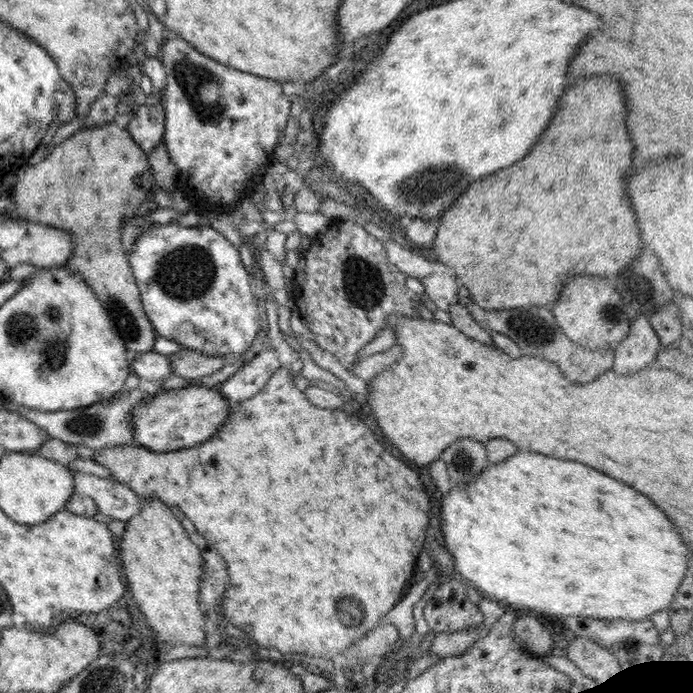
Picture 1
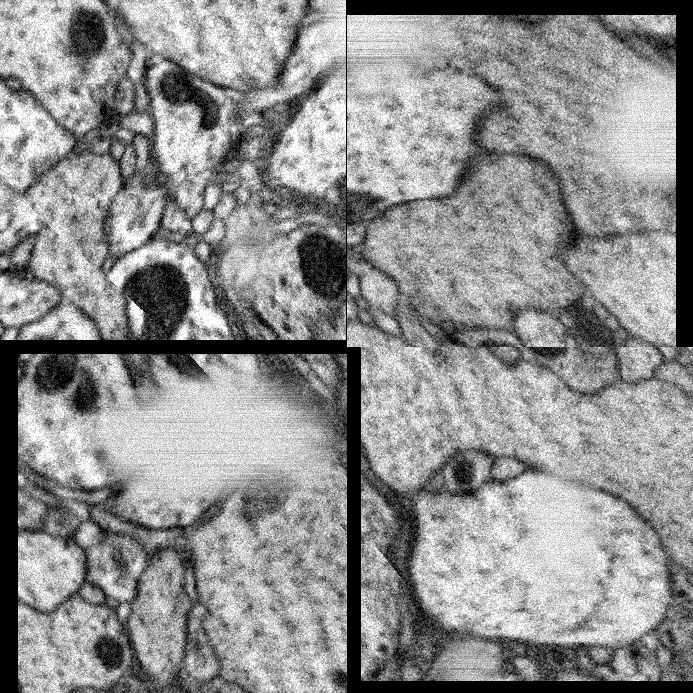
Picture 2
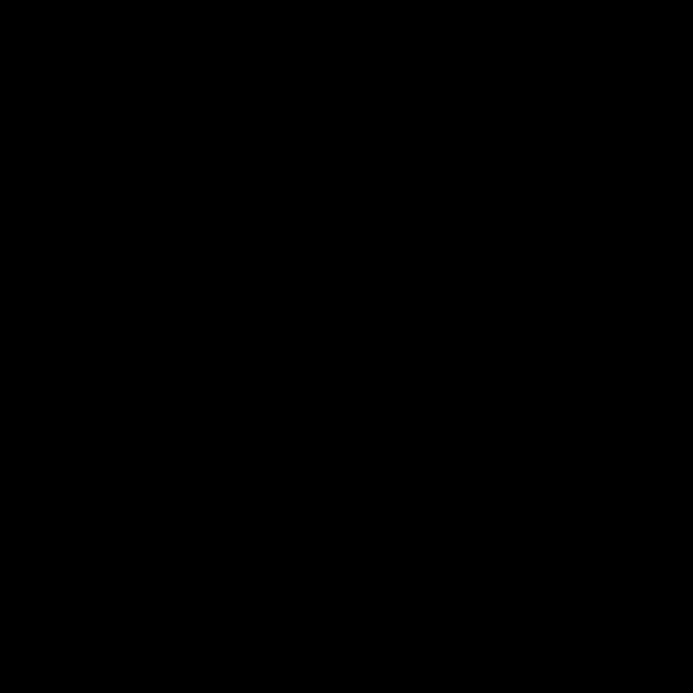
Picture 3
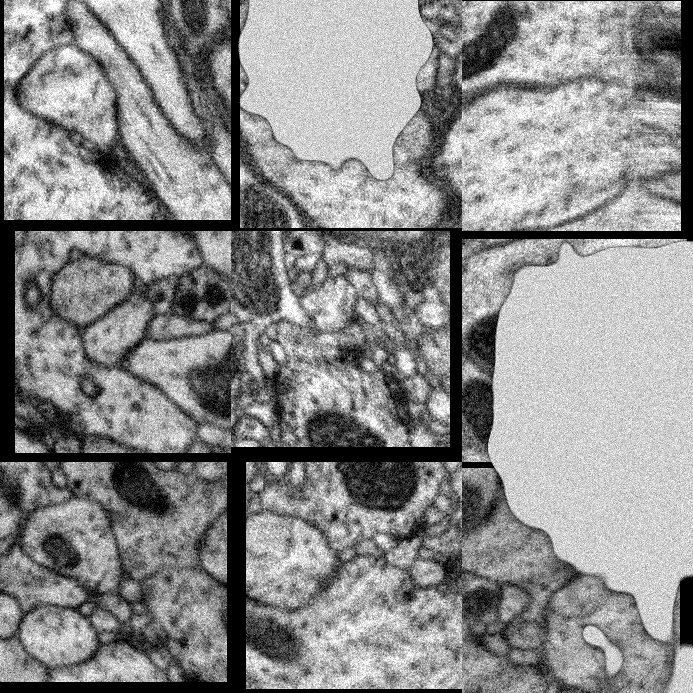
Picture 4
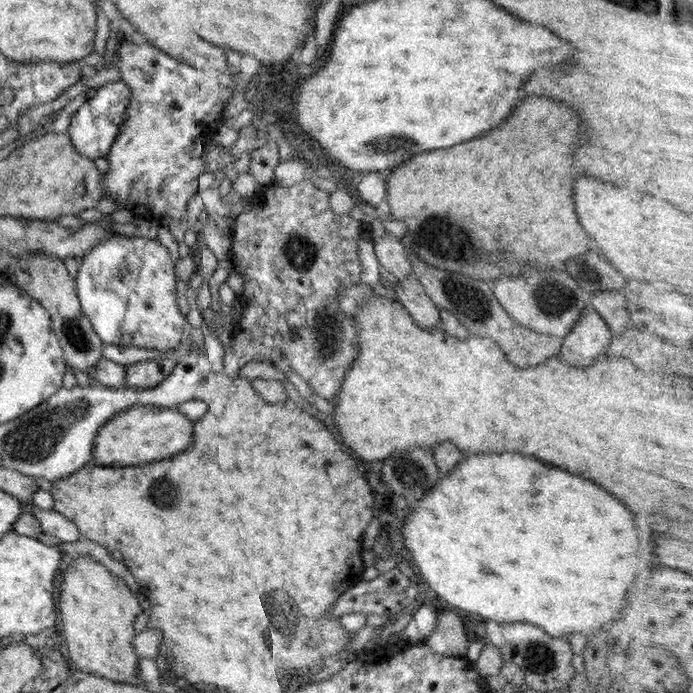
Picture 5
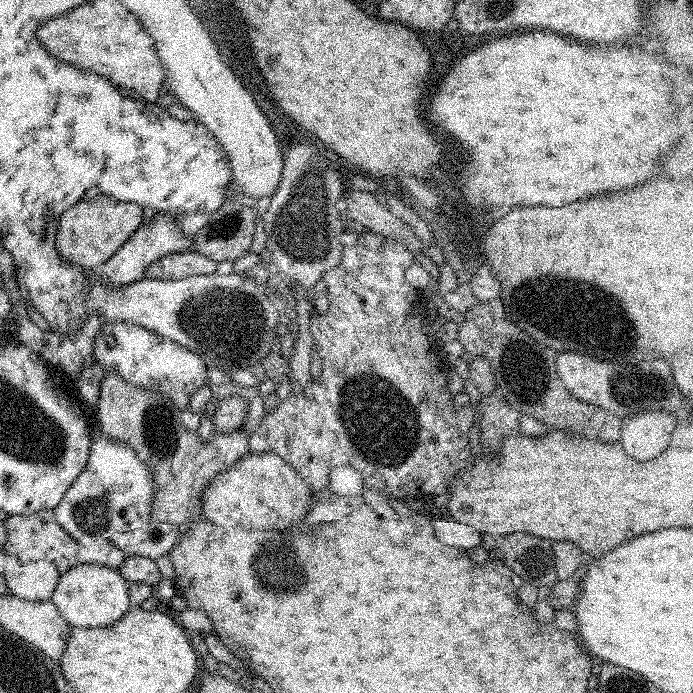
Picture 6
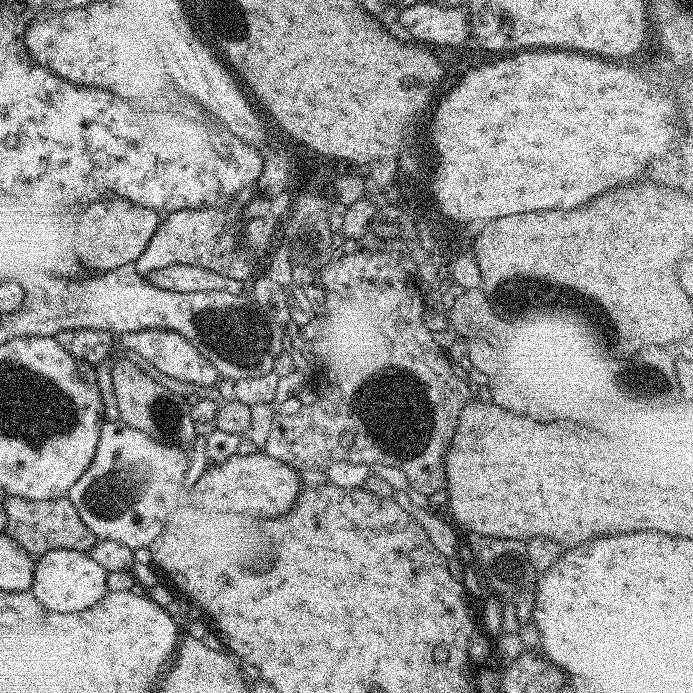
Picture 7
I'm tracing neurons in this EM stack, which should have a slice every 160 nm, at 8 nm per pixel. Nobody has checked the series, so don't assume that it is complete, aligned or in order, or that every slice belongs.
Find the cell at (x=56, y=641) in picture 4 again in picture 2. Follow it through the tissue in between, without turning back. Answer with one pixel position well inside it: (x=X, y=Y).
(x=40, y=570)

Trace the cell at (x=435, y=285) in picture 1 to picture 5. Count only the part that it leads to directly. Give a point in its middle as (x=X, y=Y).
(x=392, y=256)

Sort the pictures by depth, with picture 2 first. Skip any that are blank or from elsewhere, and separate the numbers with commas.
2, 1, 5, 7, 6, 4

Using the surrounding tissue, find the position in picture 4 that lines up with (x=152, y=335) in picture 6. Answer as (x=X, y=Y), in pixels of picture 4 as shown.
(x=138, y=391)

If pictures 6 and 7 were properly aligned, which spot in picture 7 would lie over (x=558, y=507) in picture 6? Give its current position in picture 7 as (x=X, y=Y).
(x=576, y=508)

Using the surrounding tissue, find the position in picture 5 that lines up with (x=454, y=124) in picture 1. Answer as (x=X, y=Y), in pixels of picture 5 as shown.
(x=385, y=103)

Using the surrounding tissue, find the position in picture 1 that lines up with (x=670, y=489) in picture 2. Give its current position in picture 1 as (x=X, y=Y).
(x=649, y=469)

